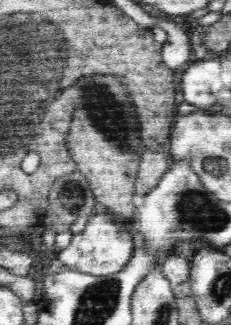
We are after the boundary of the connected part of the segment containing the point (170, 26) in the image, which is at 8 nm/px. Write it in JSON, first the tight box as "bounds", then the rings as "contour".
{"bounds":[157,21,191,72],"contour":[[[160,21],[157,26],[168,33],[168,40],[162,48],[162,60],[168,68],[176,68],[180,72],[178,68],[182,68],[182,64],[186,67],[190,63],[191,36],[173,21]]]}

